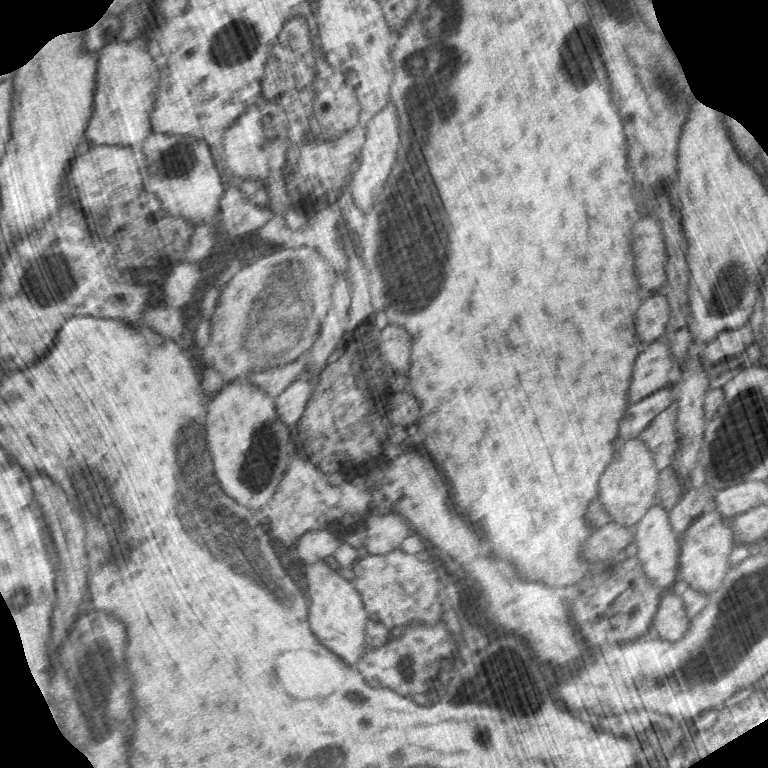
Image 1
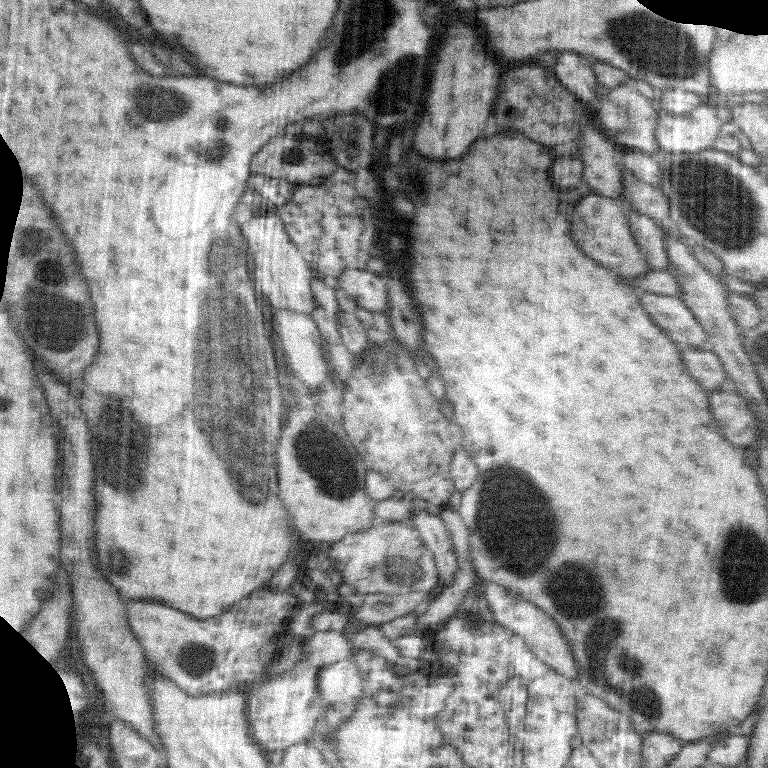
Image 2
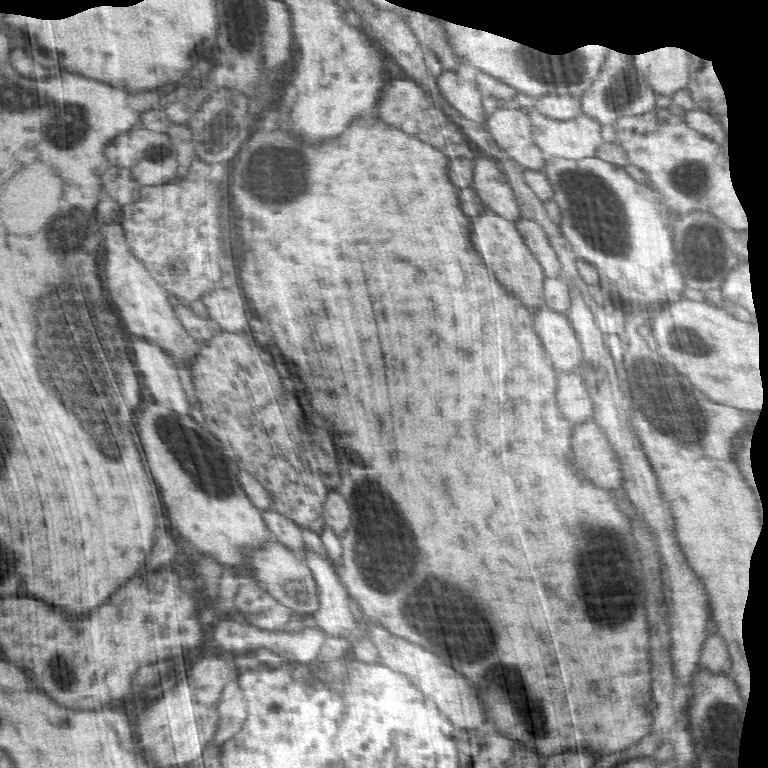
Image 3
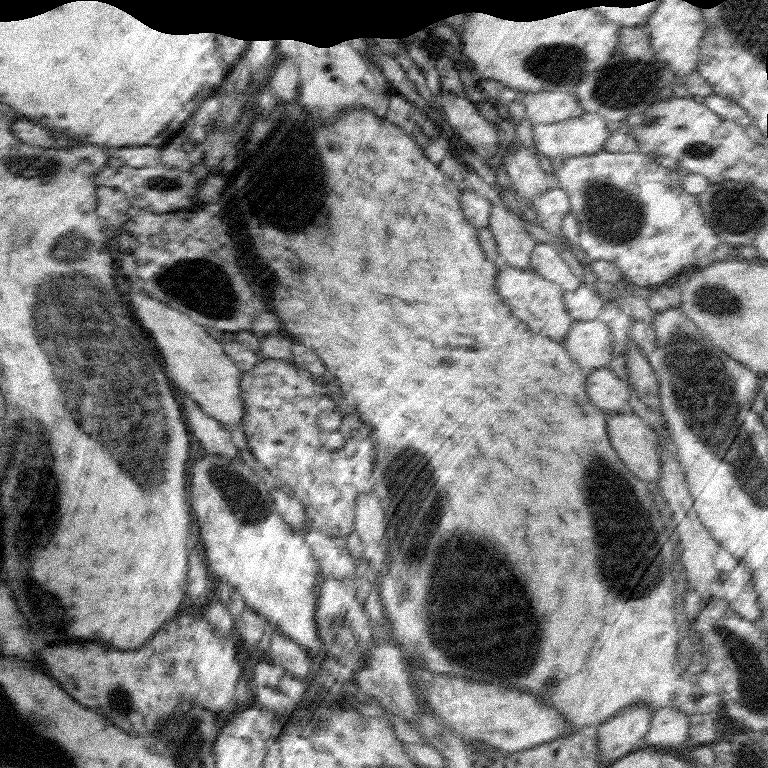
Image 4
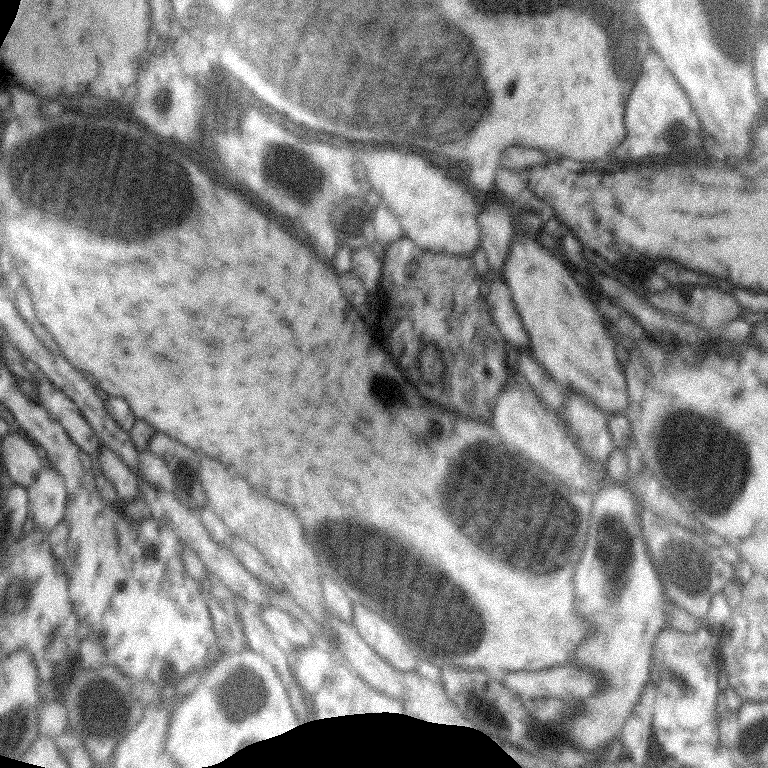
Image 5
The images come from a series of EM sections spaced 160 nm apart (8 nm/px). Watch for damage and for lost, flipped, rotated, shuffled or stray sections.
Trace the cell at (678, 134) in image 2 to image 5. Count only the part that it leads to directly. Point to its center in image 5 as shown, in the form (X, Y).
(47, 501)

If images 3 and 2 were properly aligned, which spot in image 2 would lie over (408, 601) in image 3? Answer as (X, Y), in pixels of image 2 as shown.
(535, 567)

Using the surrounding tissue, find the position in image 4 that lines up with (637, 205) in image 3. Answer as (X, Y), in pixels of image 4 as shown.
(651, 182)

